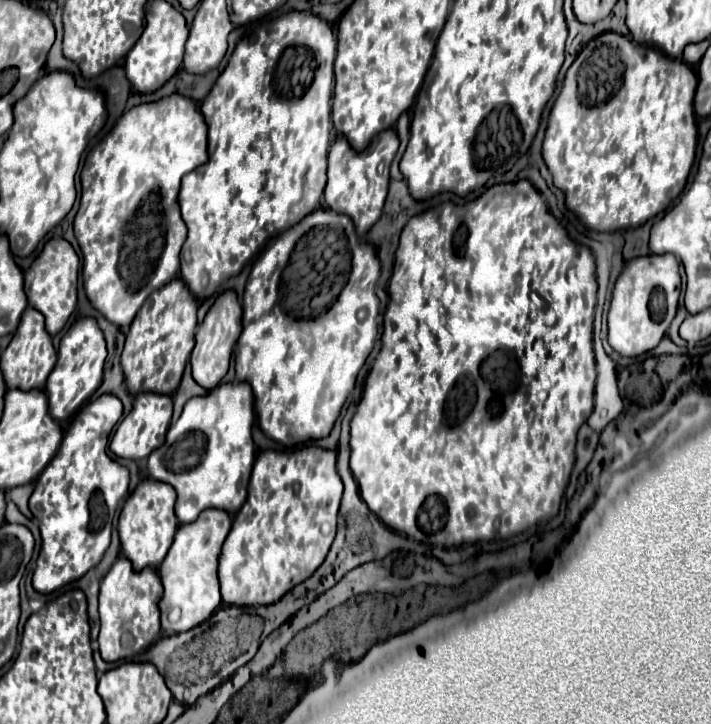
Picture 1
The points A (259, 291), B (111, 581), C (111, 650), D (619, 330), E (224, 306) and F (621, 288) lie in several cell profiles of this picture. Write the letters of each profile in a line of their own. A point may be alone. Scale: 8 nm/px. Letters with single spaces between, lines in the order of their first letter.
A
B C
D F
E

